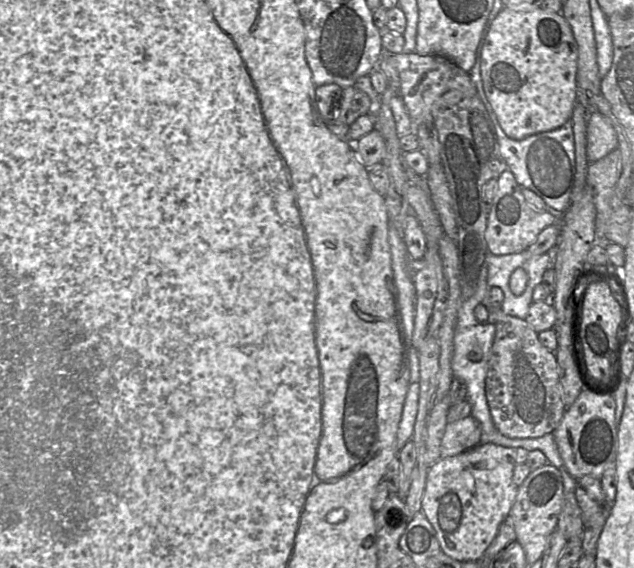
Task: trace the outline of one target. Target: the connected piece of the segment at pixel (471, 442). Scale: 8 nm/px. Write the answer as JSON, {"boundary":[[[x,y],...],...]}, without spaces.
{"boundary":[[[471,415],[448,422],[441,441],[440,459],[458,455],[481,443],[482,430]]]}

